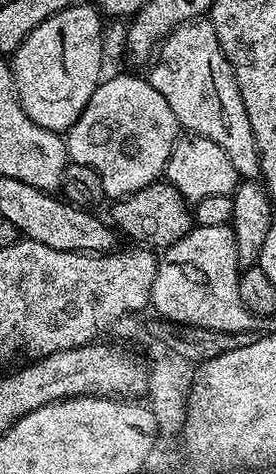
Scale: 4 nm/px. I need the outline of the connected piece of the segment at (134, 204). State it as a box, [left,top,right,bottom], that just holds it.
[108,181,192,249]

